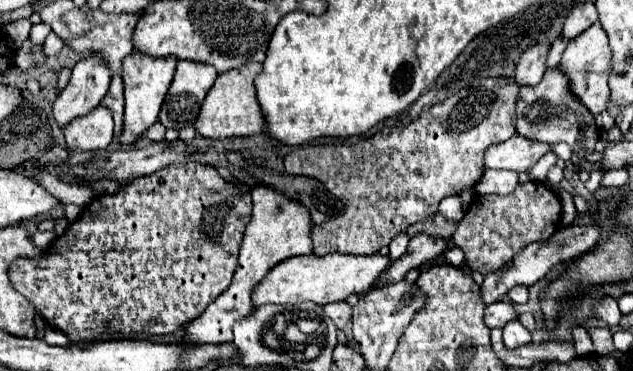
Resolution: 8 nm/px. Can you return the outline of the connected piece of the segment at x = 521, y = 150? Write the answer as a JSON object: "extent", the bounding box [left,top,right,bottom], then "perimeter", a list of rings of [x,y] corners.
{"extent":[485,134,549,174],"perimeter":[[[515,134],[507,142],[487,148],[485,168],[513,170],[517,174],[527,172],[545,152],[549,152],[549,144],[543,144],[537,140],[527,140],[519,134]]]}

